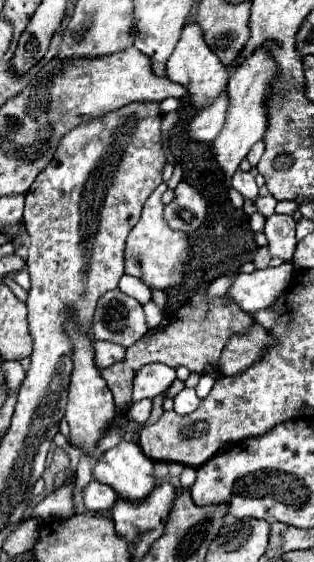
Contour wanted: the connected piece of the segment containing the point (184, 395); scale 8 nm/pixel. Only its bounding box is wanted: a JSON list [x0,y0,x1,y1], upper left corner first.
[174,388,200,414]

